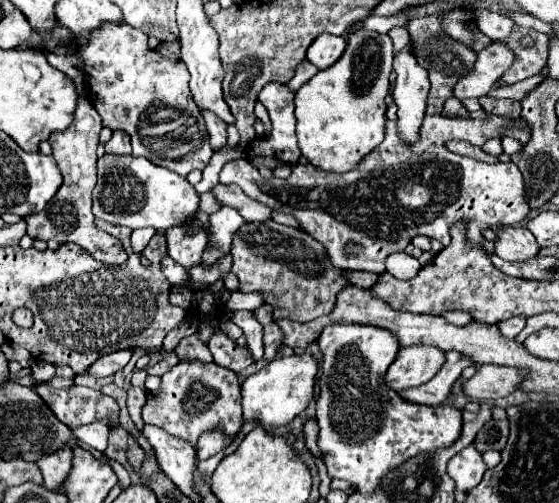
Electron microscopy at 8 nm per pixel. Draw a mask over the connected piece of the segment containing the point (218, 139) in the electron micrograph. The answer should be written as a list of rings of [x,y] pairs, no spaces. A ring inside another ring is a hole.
[[[201,111],[201,113],[205,117],[207,131],[209,131],[209,137],[211,137],[211,149],[213,151],[223,149],[227,145],[227,125],[223,121],[219,121],[219,117],[215,117],[209,111]]]

